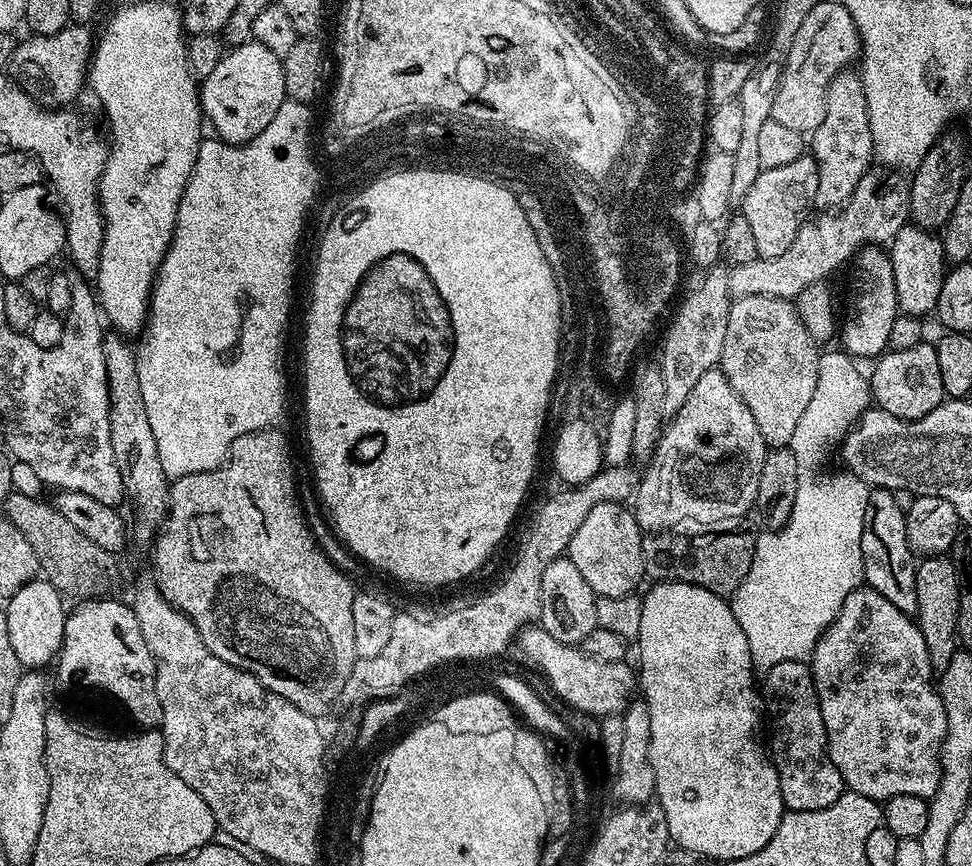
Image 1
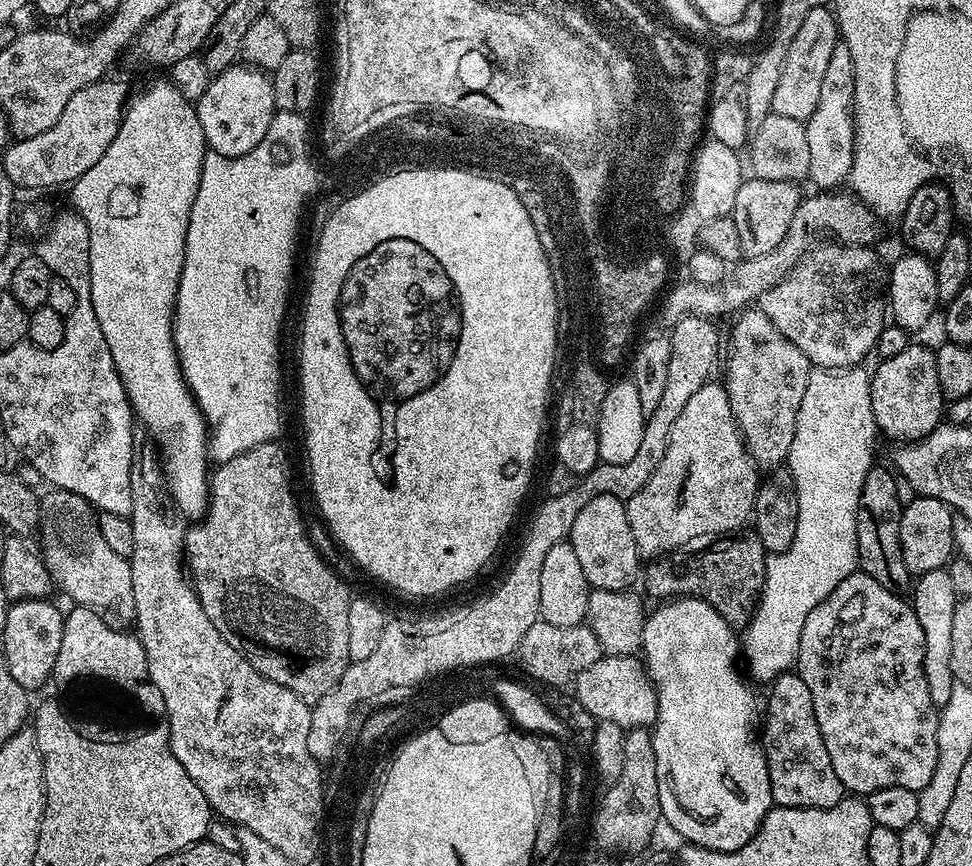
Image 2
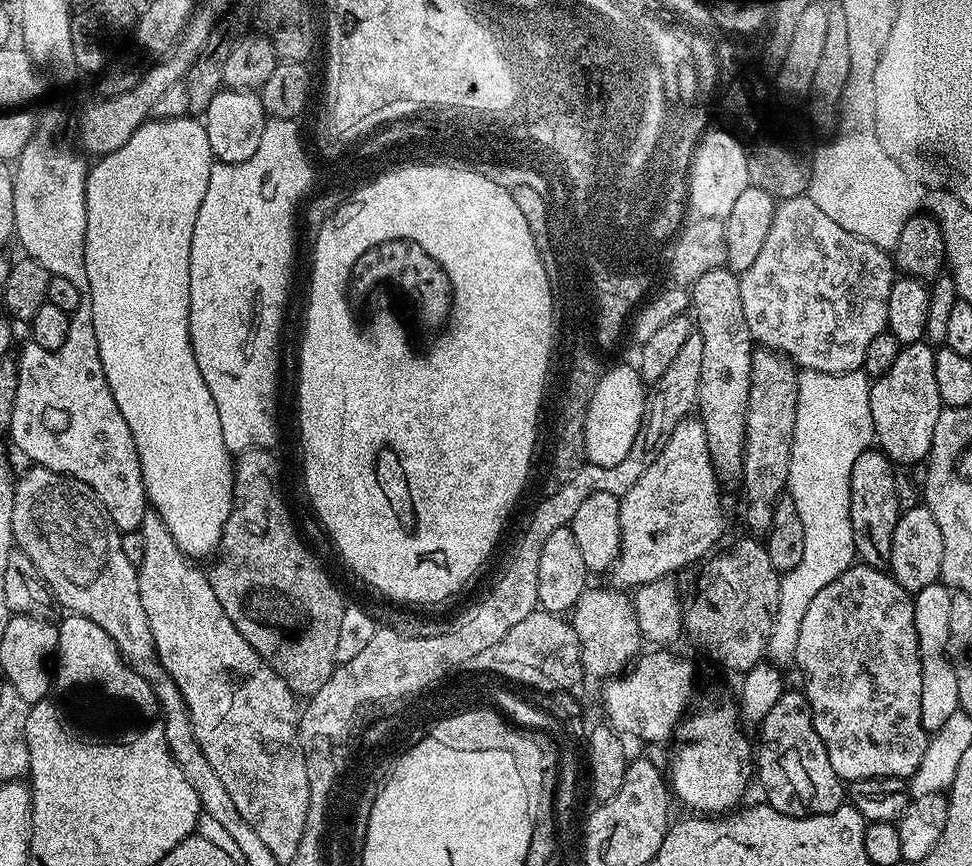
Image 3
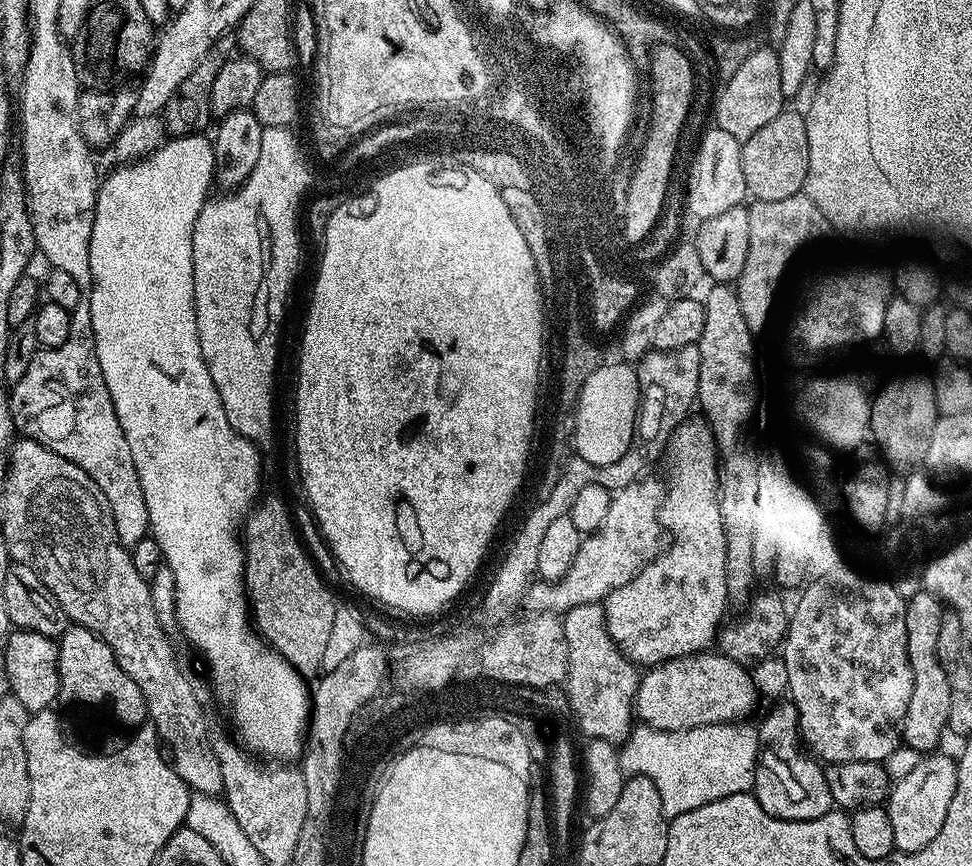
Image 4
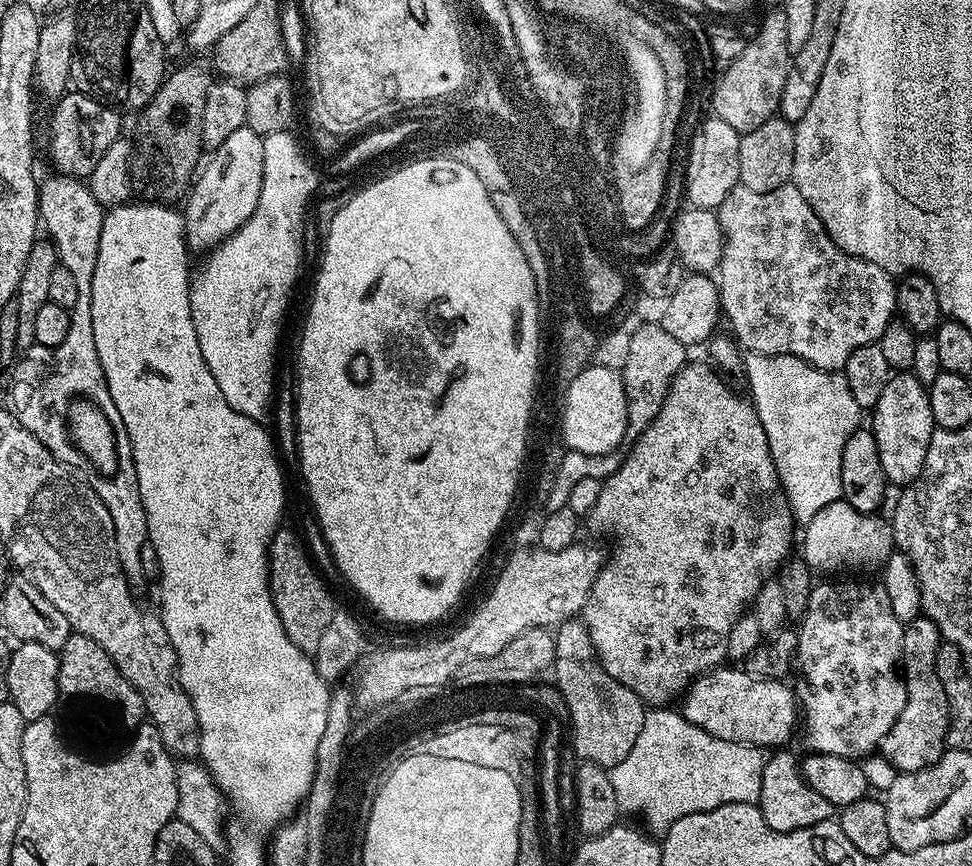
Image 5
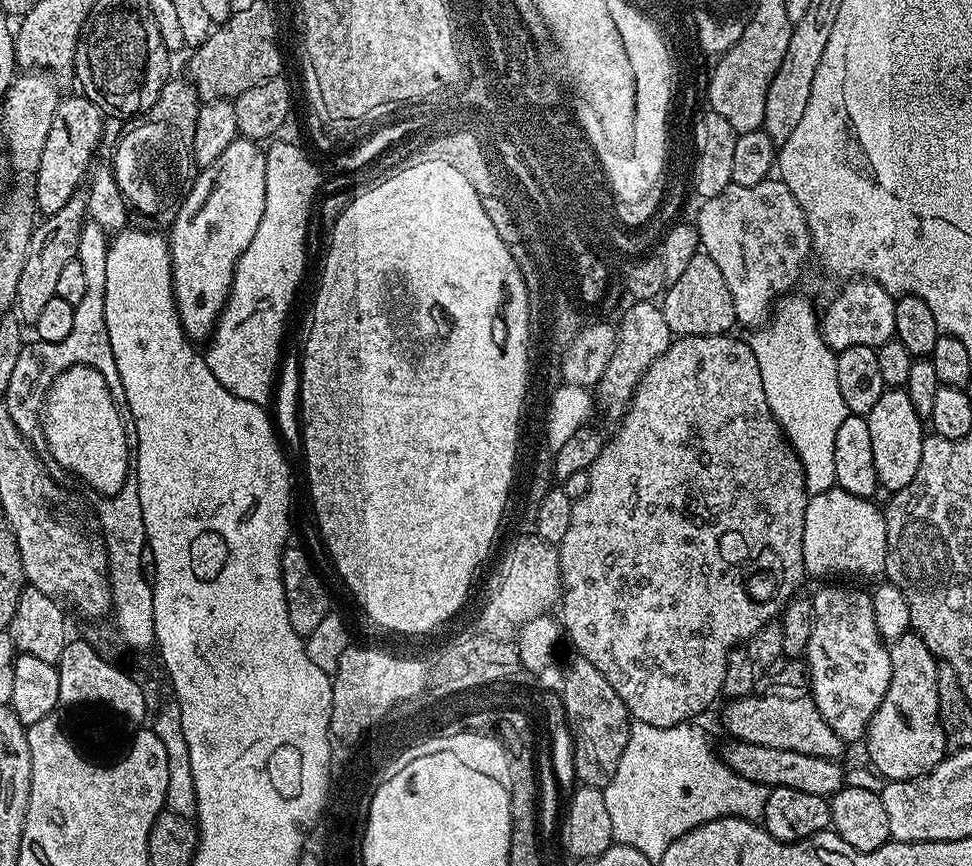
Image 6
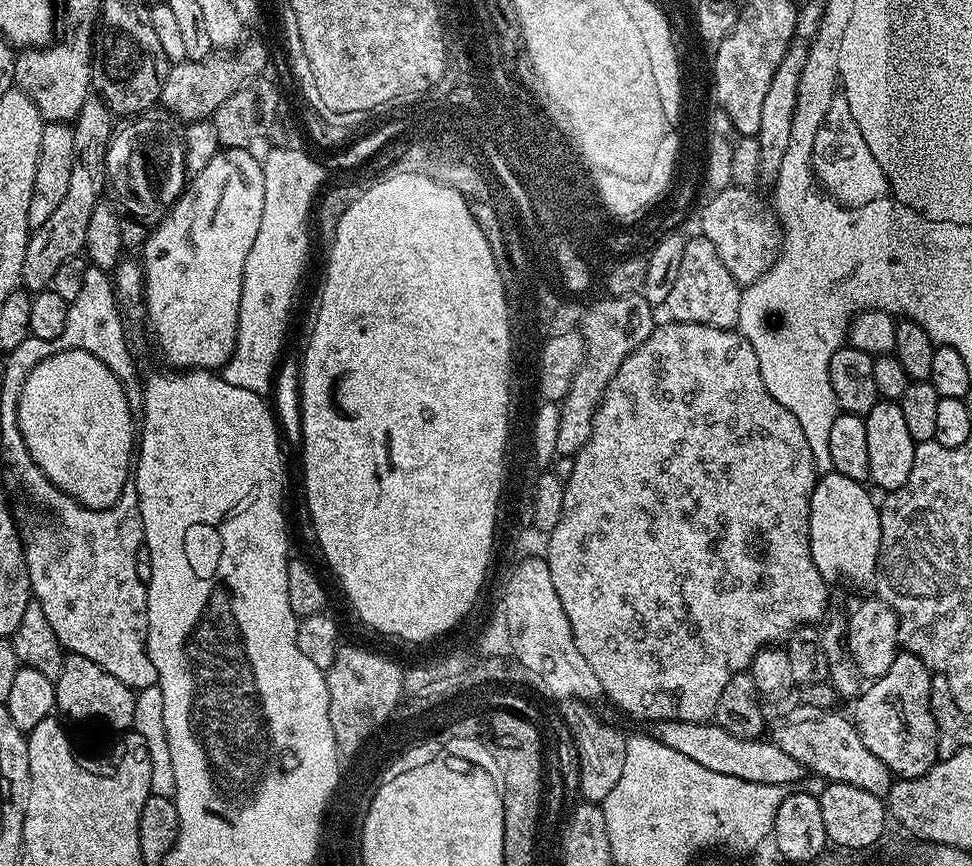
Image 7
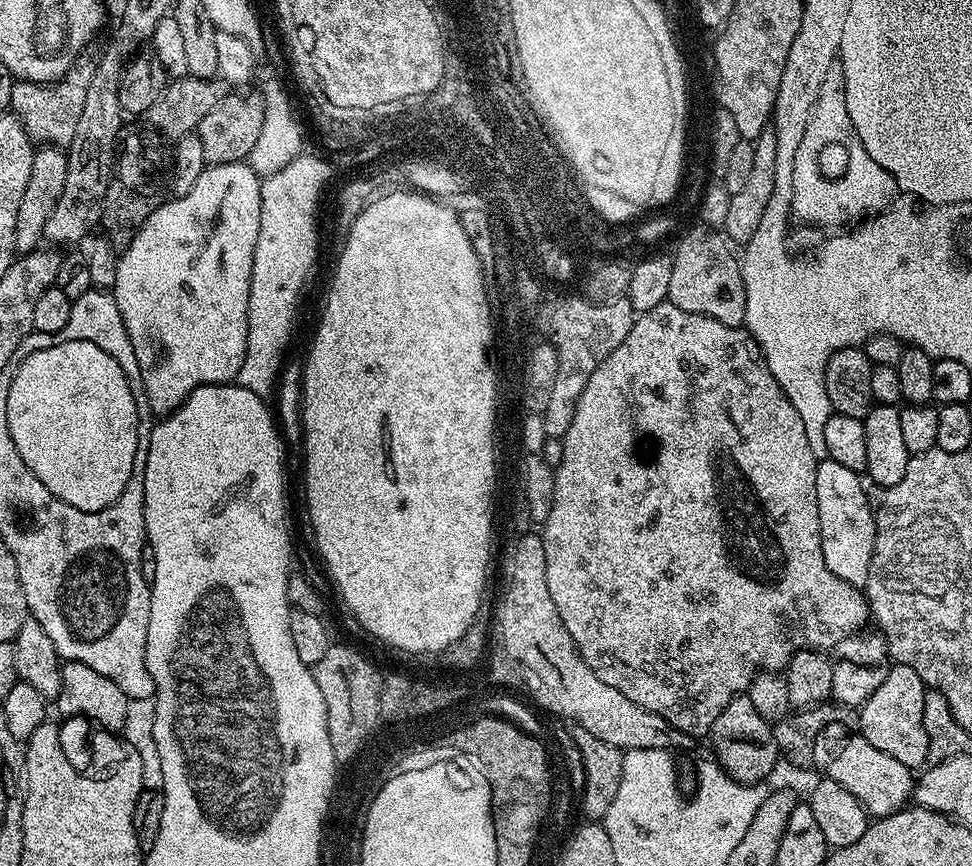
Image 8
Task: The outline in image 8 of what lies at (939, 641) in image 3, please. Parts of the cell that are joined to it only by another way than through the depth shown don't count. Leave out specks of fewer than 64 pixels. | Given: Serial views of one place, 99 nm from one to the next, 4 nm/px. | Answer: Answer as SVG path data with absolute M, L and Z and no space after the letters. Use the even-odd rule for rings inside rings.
M893 663L886 674L886 682L870 694L870 698L859 709L858 732L875 746L882 754L898 758L902 766L913 770L919 769L928 758L928 739L926 726L922 726L922 702L926 685L910 666Z

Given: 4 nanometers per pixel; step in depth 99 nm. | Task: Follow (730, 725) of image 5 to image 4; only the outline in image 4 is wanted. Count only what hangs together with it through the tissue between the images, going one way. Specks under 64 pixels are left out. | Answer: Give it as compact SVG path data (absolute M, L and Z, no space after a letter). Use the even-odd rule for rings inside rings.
M716 650L679 656L653 664L641 675L634 712L645 725L658 730L686 730L707 724L747 721L756 708L758 693L751 671Z

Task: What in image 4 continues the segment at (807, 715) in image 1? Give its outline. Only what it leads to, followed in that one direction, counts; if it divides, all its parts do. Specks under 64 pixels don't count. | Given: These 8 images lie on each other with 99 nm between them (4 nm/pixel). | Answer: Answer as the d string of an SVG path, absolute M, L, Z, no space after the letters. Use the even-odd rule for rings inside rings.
M791 702L773 703L768 717L759 721L759 760L754 795L757 802L779 820L813 820L833 811L834 801L824 780L824 768L802 747L800 718Z

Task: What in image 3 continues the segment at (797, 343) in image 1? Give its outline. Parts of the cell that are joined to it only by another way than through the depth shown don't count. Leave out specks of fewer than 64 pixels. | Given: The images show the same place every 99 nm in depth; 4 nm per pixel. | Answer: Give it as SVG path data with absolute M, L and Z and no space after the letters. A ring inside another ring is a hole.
M757 347L752 353L750 398L744 431L744 520L749 533L767 534L776 501L785 495L792 461L794 422L798 406L798 368L781 352Z

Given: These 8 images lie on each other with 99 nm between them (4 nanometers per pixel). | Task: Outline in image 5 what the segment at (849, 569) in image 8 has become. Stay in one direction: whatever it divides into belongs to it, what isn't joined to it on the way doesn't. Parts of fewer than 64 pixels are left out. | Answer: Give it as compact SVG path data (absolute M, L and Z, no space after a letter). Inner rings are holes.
M843 498L830 502L803 525L804 552L802 559L813 573L840 572L843 568L882 566L894 551L892 525L883 515L854 510Z

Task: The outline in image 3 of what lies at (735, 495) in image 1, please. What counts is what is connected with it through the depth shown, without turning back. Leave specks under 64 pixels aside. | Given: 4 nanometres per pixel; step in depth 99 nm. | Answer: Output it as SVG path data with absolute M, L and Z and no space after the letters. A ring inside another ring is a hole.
M685 418L674 426L662 446L662 454L650 470L623 489L620 496L620 556L610 569L611 583L621 590L635 590L641 584L671 577L671 572L687 564L695 565L701 558L707 557L717 547L715 544L724 532L724 504L720 501L720 491L722 485L712 465L706 430L700 419Z

